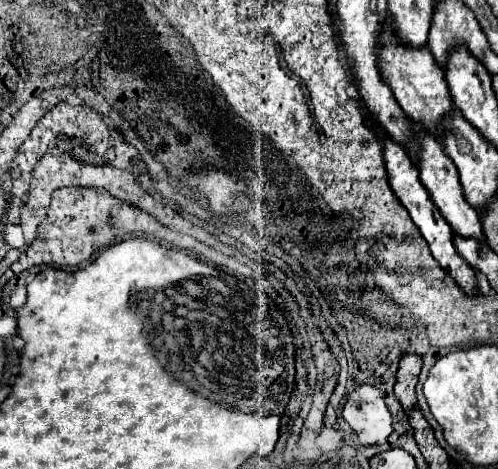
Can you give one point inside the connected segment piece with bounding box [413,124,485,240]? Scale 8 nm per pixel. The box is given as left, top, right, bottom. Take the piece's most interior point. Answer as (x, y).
(438, 173)

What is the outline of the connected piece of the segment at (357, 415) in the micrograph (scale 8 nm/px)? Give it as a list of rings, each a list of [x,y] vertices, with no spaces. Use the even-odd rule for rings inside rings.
[[[359,386],[349,394],[343,408],[343,418],[365,446],[383,444],[393,432],[393,418],[381,392],[373,386]]]

